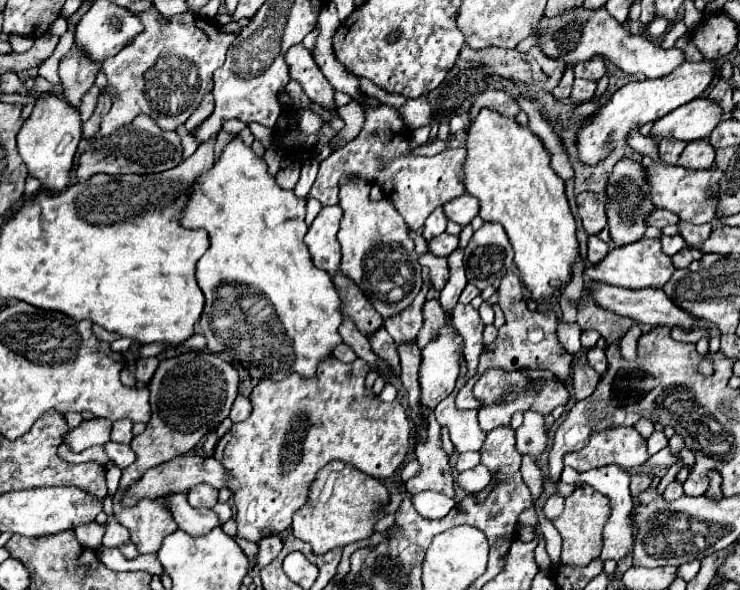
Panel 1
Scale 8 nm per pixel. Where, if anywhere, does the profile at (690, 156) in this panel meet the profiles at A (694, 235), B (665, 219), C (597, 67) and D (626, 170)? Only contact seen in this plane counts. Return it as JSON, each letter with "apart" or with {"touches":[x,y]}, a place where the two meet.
{"A":"apart","B":"apart","C":"apart","D":"apart"}

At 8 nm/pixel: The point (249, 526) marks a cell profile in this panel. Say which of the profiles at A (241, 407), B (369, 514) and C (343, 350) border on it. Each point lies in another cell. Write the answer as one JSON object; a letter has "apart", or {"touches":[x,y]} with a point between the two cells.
{"A":{"touches":[250,412]},"B":{"touches":[322,468]},"C":{"touches":[343,362]}}

